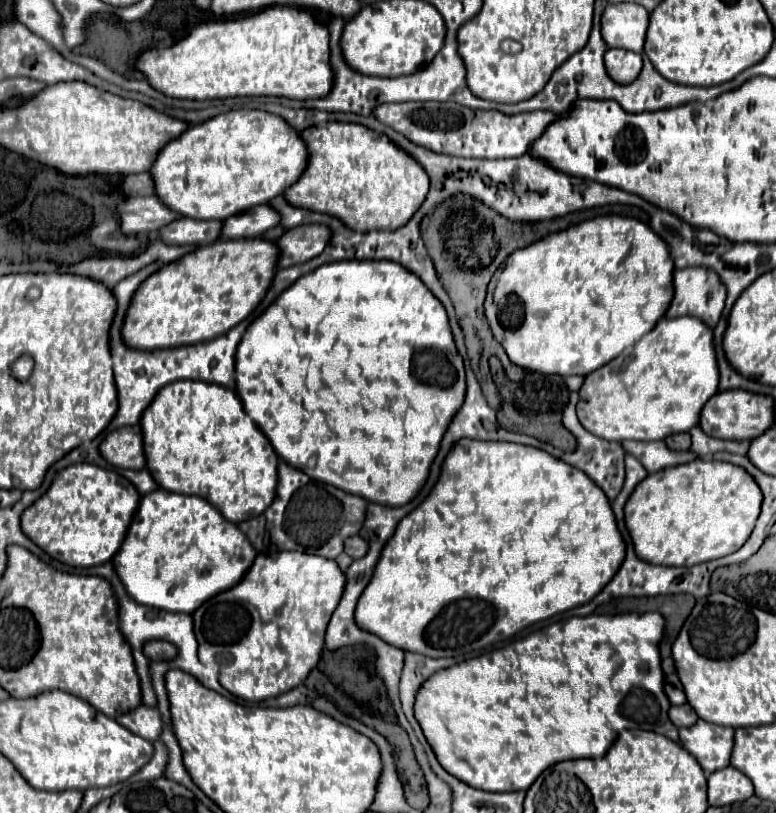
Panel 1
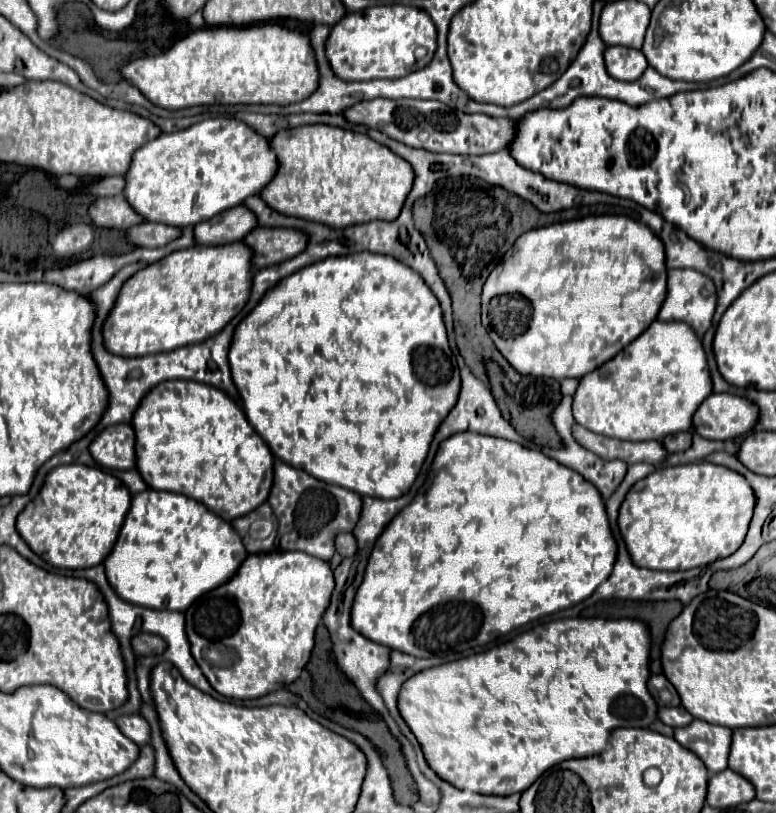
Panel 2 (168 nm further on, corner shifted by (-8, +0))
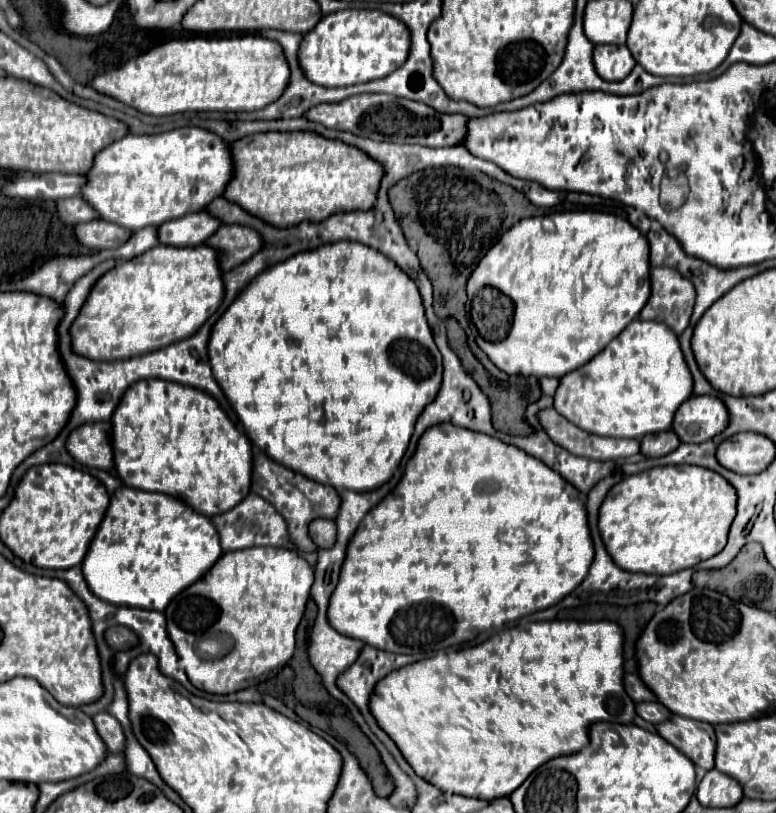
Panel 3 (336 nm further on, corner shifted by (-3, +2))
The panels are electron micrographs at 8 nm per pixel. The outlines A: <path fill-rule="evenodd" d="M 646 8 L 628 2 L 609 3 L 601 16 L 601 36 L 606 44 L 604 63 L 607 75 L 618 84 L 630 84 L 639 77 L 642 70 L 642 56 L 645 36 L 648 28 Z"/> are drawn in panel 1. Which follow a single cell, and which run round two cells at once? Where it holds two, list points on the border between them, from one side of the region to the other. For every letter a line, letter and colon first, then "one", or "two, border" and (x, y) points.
A: two, border (607, 48), (623, 47), (640, 53)

